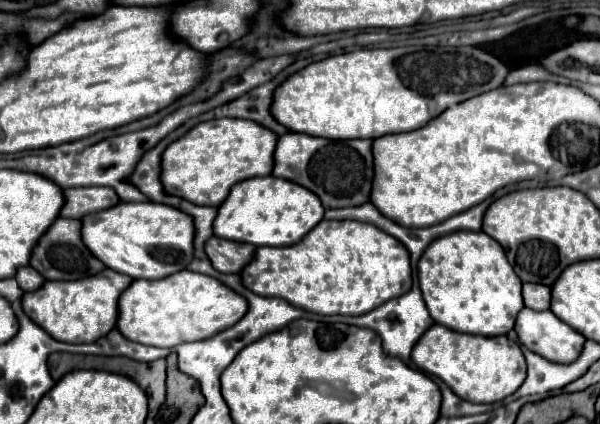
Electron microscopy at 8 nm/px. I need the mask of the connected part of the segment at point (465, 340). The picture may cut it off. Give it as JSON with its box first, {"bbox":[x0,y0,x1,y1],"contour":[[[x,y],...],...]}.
{"bbox":[412,324,526,404],"contour":[[[438,324],[426,330],[426,334],[416,342],[412,350],[412,362],[420,370],[438,376],[462,400],[476,404],[492,404],[504,400],[506,396],[514,394],[526,378],[526,362],[516,342],[508,340],[506,336],[484,338],[460,334]]]}

